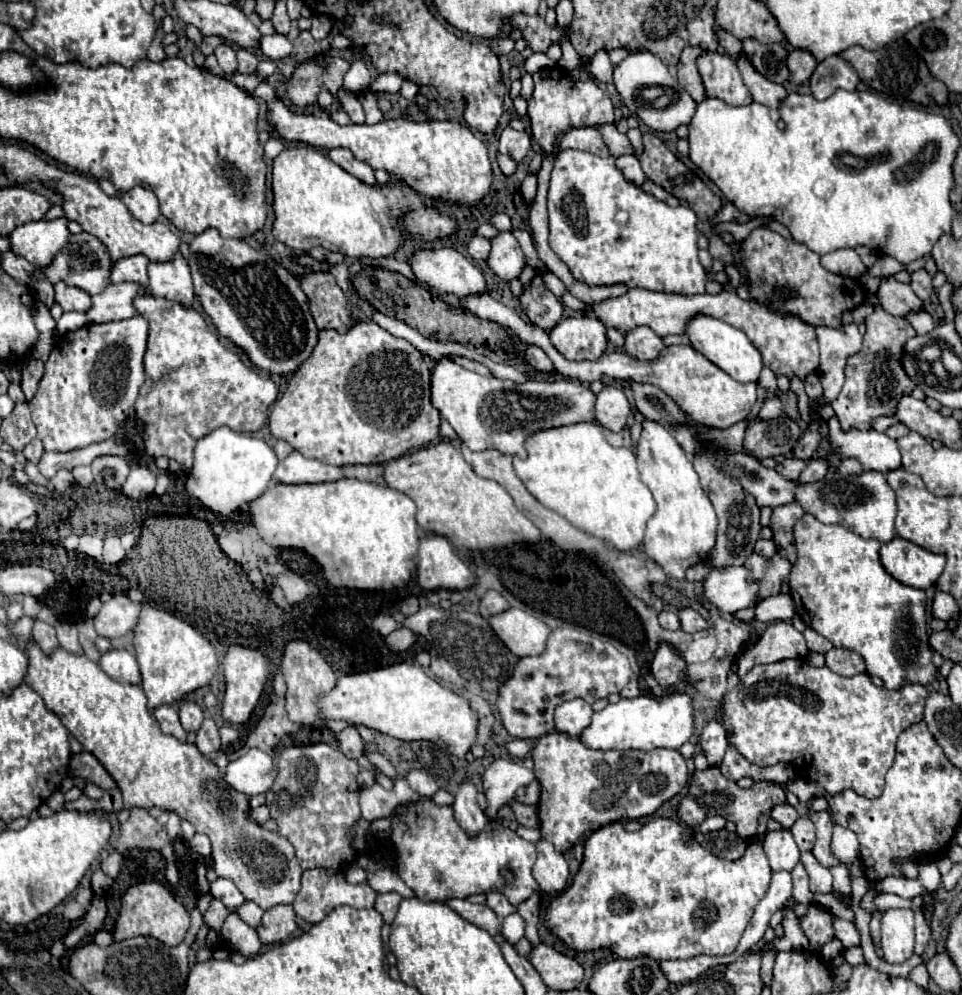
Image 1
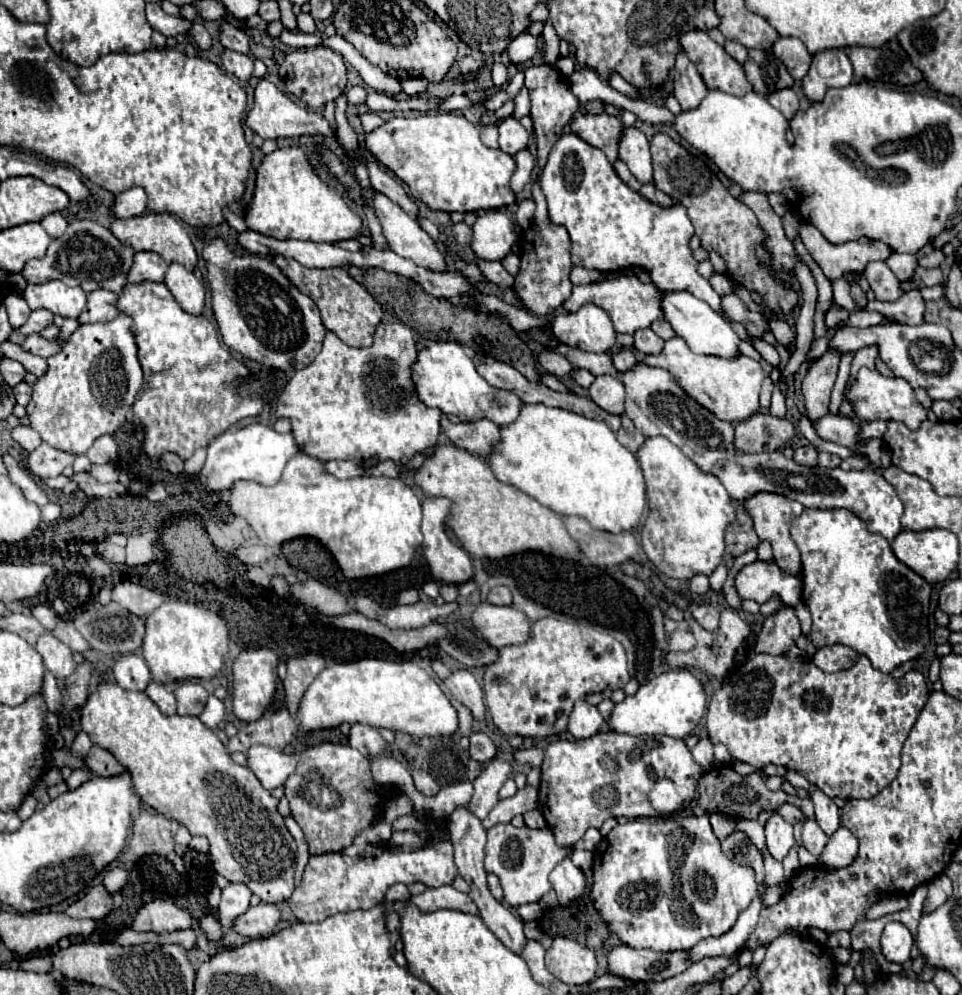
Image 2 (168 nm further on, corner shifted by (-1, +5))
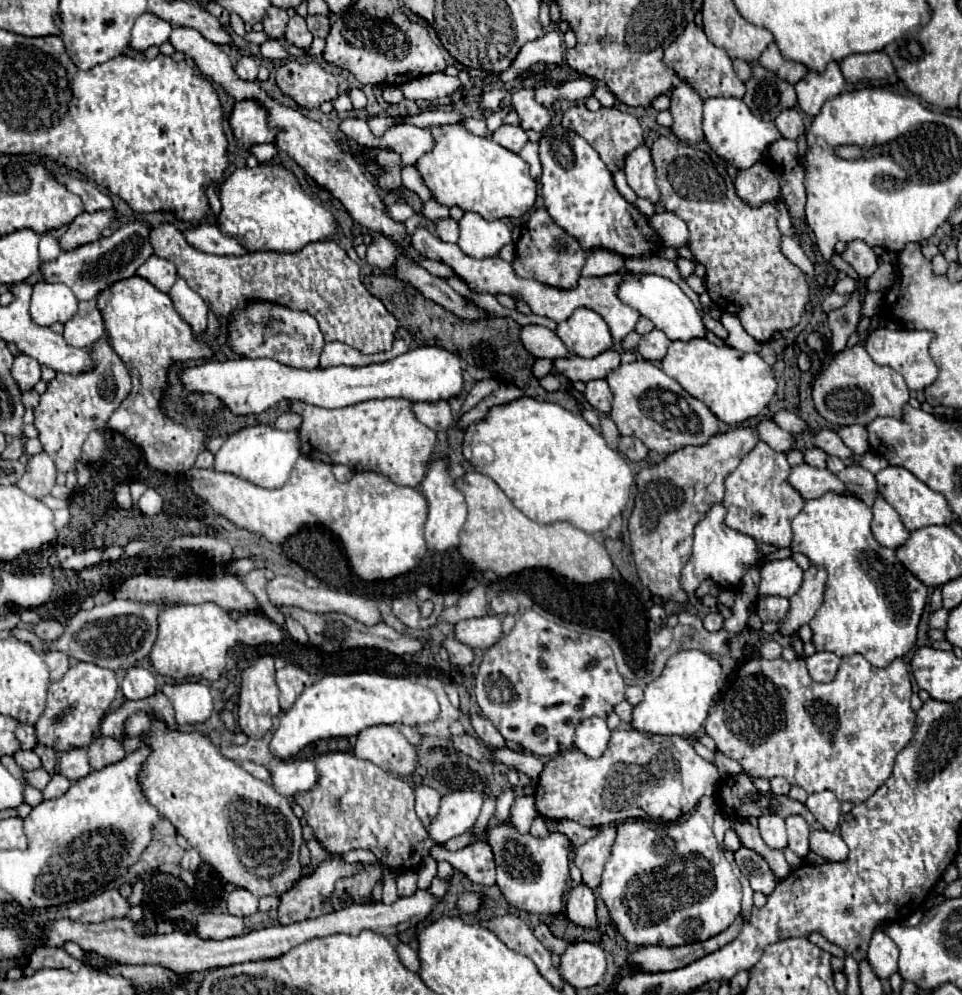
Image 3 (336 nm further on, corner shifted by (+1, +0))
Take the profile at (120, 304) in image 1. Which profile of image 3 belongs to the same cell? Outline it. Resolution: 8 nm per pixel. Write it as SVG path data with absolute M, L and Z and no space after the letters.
M96 300L78 304L78 312L64 324L64 340L74 346L90 346L106 334L102 314L96 308Z

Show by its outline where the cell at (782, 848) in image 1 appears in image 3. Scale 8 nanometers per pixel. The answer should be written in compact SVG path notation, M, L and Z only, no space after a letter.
M766 814L758 818L758 828L760 828L760 836L762 840L776 850L786 848L786 822L782 816L778 814Z

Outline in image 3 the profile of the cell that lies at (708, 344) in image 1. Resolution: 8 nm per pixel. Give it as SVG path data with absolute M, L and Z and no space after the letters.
M622 272L622 280L616 294L624 304L630 304L630 308L638 310L642 316L652 320L654 326L662 330L670 340L692 340L692 338L704 338L706 334L706 326L702 324L702 318L692 300L680 290L676 282L664 276Z

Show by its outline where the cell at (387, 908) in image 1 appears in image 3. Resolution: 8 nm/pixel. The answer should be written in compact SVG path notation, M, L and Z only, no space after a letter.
M406 870L398 878L398 896L412 896L416 892L418 874L414 870Z

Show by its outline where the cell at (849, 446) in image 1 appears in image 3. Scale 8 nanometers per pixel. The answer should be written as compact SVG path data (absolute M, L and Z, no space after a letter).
M778 410L772 420L782 428L782 430L788 430L792 434L798 434L800 430L806 430L806 424L804 420L800 420L794 412L788 412L788 410Z

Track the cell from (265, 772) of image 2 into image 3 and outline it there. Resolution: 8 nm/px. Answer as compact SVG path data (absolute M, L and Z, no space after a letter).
M288 760L278 762L272 768L272 786L282 796L294 796L298 792L308 792L316 786L318 774L312 760Z

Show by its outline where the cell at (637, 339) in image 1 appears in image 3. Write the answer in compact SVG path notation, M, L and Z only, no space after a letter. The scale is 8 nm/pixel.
M652 330L648 334L642 336L640 344L638 344L638 352L642 354L644 360L650 360L650 362L660 362L664 356L666 356L666 350L672 342L666 338L664 332L660 330Z

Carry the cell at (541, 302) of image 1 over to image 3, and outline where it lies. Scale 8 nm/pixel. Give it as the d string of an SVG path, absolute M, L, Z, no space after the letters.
M540 208L540 210L532 212L520 240L516 242L514 270L522 278L536 278L544 284L568 290L568 288L576 286L586 258L588 258L588 254L578 244L578 240L572 238L564 228L560 228L544 208Z

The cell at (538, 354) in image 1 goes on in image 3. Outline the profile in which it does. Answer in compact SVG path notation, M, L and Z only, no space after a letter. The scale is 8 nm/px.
M606 350L604 354L598 354L596 358L590 358L590 360L580 356L554 360L556 372L560 372L564 378L572 382L578 382L578 380L590 382L590 380L606 378L612 370L616 370L616 366L620 366L620 352L616 350Z

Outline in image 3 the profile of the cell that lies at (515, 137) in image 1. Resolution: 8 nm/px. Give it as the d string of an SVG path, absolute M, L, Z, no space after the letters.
M502 124L494 134L492 134L492 140L498 142L500 146L512 150L512 152L520 152L524 148L524 144L528 142L528 136L526 132L520 128L520 126L510 126L510 124Z

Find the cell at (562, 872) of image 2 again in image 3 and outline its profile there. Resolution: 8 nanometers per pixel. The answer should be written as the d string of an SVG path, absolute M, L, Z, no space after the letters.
M576 886L566 900L566 916L584 928L596 928L598 926L598 914L596 914L596 896L586 886Z

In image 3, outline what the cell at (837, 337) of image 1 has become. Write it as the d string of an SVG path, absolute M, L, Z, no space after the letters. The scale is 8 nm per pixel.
M878 328L872 332L872 336L866 340L866 350L872 356L872 360L876 364L888 364L892 366L898 374L904 376L906 384L910 390L924 390L926 386L930 386L936 376L938 376L938 368L934 364L934 360L928 354L928 344L934 338L932 332L920 332L920 330L886 330L886 328Z

